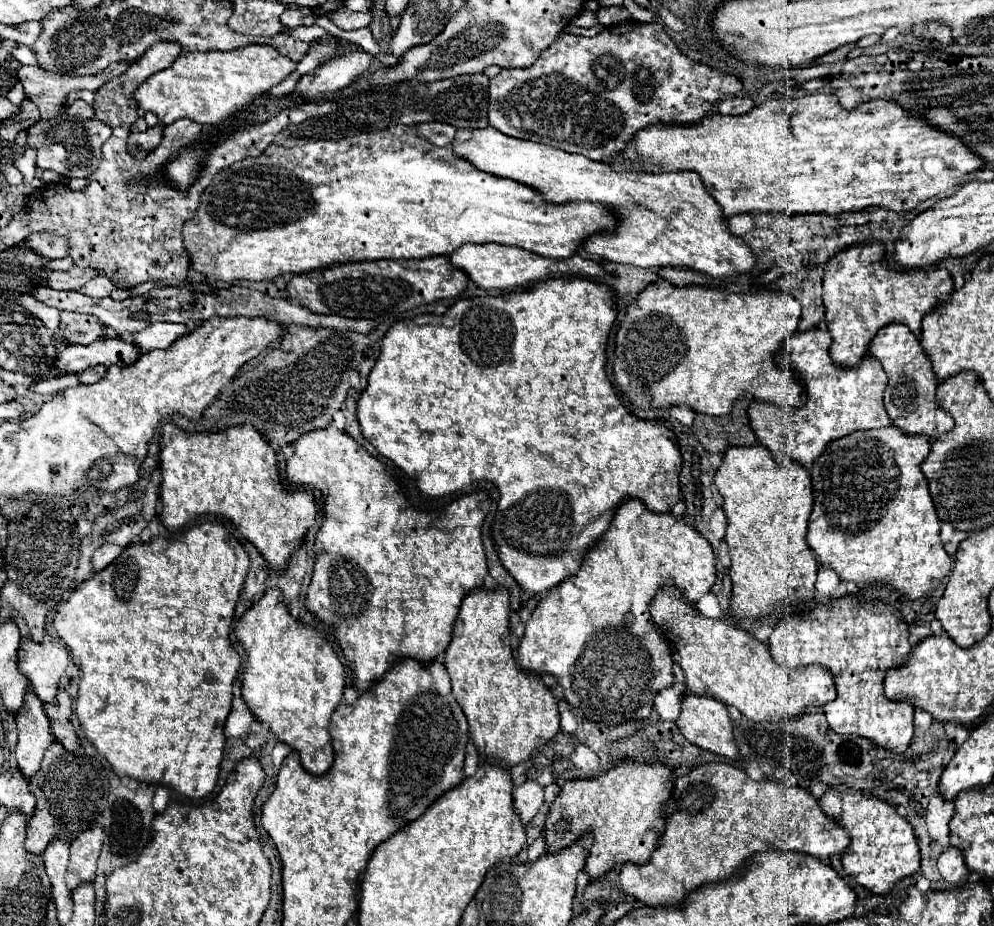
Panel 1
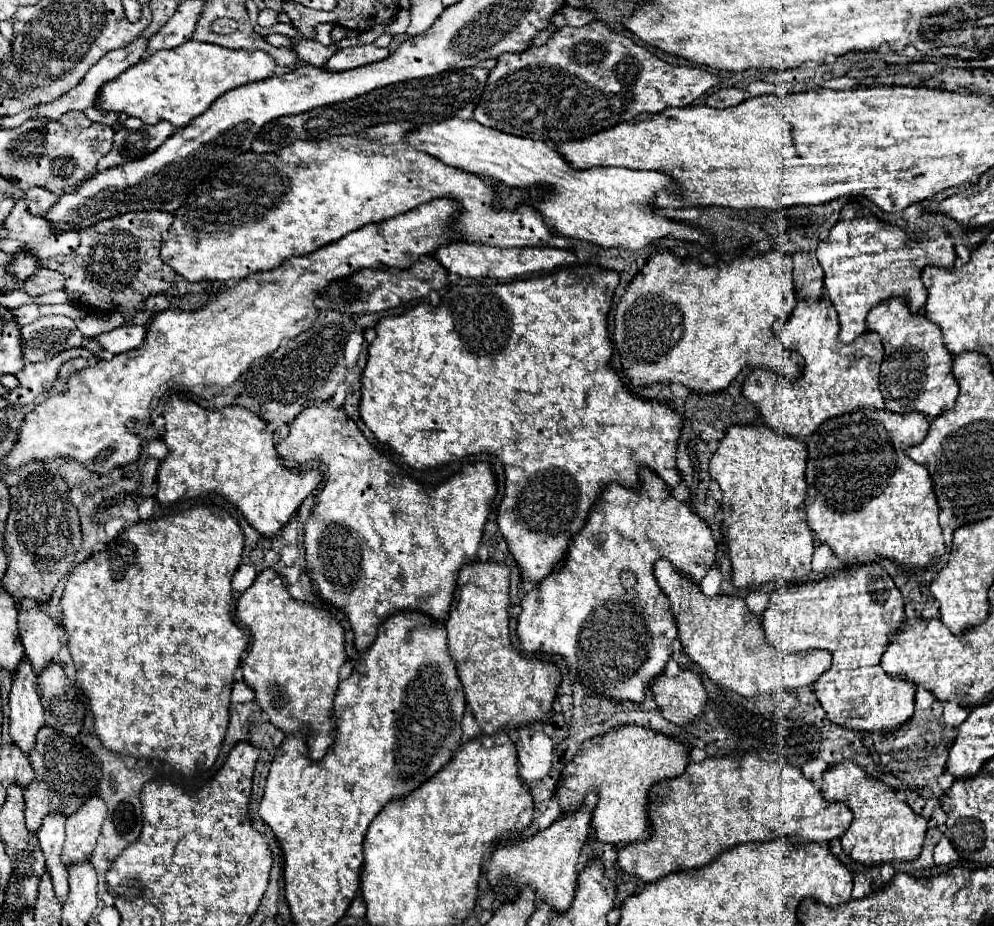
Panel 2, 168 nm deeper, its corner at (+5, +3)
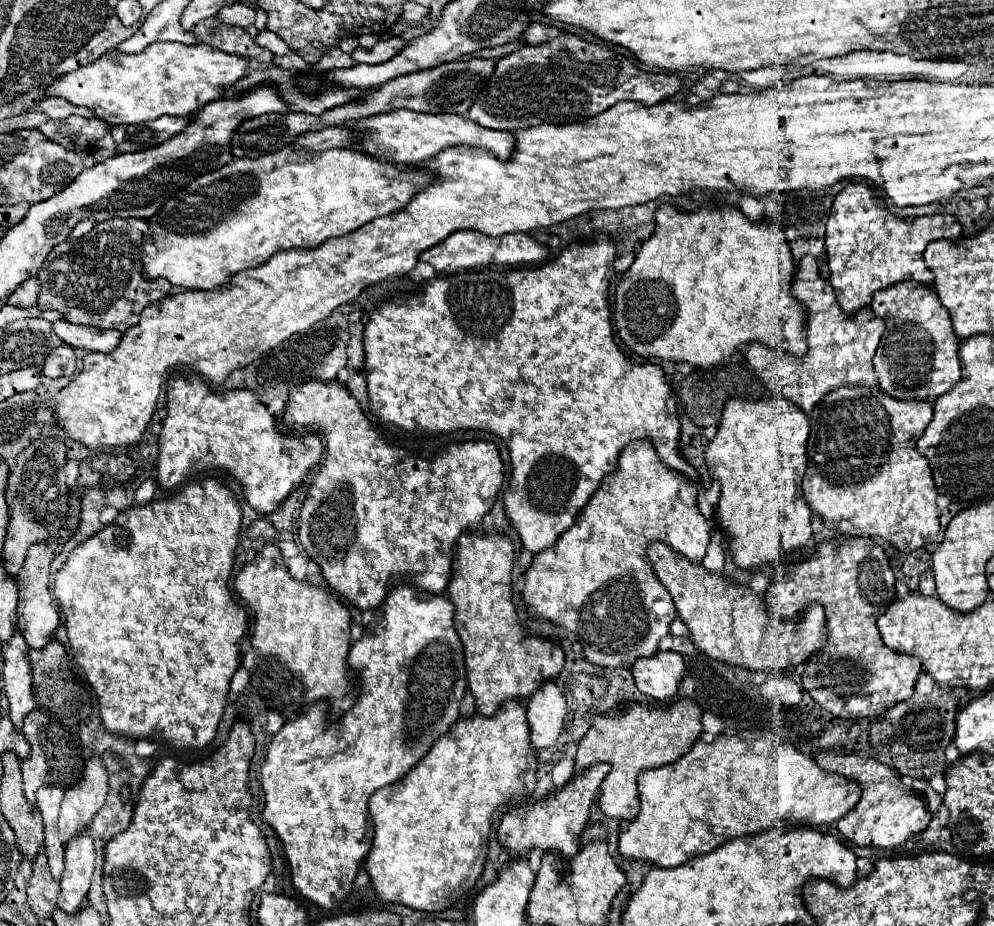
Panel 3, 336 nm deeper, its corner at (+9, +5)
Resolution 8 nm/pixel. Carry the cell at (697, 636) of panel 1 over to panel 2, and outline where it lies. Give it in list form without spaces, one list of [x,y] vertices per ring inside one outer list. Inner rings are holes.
[[[657,560],[653,566],[661,590],[671,600],[677,618],[679,640],[685,654],[701,666],[701,670],[721,688],[729,688],[741,696],[773,694],[777,690],[799,690],[813,682],[831,666],[827,650],[807,650],[785,654],[769,646],[761,618],[753,614],[739,596],[705,596],[699,584],[693,584],[667,560]]]

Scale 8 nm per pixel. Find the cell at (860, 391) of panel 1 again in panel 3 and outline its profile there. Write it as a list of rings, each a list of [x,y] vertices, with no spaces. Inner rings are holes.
[[[805,256],[793,280],[791,294],[795,300],[807,306],[807,354],[803,358],[793,358],[777,348],[753,342],[747,348],[747,368],[759,378],[765,388],[779,398],[791,400],[805,414],[809,414],[829,392],[835,388],[855,388],[855,386],[877,386],[877,376],[873,372],[873,356],[883,336],[885,324],[873,316],[871,308],[859,310],[853,316],[841,312],[833,288],[829,282],[821,280],[815,266],[815,258]]]

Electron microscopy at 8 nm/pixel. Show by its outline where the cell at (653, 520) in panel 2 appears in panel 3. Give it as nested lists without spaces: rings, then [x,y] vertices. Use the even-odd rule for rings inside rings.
[[[637,440],[625,446],[619,456],[617,472],[605,476],[599,490],[577,514],[575,524],[559,536],[553,548],[547,548],[533,558],[533,564],[525,572],[523,590],[527,616],[549,620],[551,624],[561,626],[567,634],[573,634],[575,642],[581,642],[583,646],[583,658],[595,666],[631,668],[637,658],[655,656],[659,640],[669,634],[669,624],[677,612],[669,592],[657,580],[647,560],[647,548],[651,542],[659,540],[675,552],[687,556],[693,564],[699,564],[705,556],[711,528],[707,526],[695,500],[695,486],[679,472],[661,464],[649,440]]]

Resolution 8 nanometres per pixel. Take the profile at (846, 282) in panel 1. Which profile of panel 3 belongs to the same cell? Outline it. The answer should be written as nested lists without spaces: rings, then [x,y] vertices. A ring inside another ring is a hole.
[[[849,184],[841,190],[833,202],[827,234],[825,252],[827,266],[831,270],[829,282],[833,286],[835,298],[845,314],[853,314],[867,308],[877,290],[893,286],[897,282],[913,280],[921,284],[931,284],[933,274],[925,268],[923,252],[933,240],[959,240],[961,226],[953,216],[921,216],[913,222],[905,222],[885,208],[877,206],[877,198],[867,184]]]

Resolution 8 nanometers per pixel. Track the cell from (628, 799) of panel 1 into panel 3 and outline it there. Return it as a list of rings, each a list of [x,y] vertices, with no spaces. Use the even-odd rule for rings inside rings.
[[[691,700],[673,702],[669,708],[649,708],[647,704],[633,704],[631,708],[613,708],[597,716],[589,732],[577,744],[575,774],[583,774],[589,766],[607,762],[611,772],[601,784],[599,810],[607,818],[631,822],[637,808],[637,776],[643,770],[661,768],[675,762],[697,742],[701,734],[701,708]]]

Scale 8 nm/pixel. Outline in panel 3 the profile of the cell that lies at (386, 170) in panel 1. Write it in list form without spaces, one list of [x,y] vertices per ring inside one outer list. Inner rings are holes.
[[[287,146],[279,152],[271,152],[271,154],[263,154],[259,158],[235,158],[231,160],[227,166],[207,172],[203,176],[199,176],[197,180],[193,180],[187,188],[183,188],[175,198],[167,200],[163,204],[163,208],[157,212],[157,216],[149,218],[149,236],[143,244],[143,268],[145,268],[145,276],[155,280],[155,278],[167,278],[171,284],[175,286],[183,286],[183,288],[191,288],[191,290],[213,290],[221,284],[225,284],[229,280],[231,274],[237,274],[241,270],[253,268],[253,266],[261,266],[263,262],[267,262],[275,252],[279,250],[291,250],[291,248],[317,248],[319,244],[323,244],[329,238],[341,236],[341,234],[349,234],[353,230],[357,230],[359,226],[367,224],[369,220],[375,220],[379,216],[385,214],[393,214],[403,210],[411,198],[421,192],[423,188],[427,188],[431,182],[435,180],[435,174],[429,168],[415,168],[415,166],[403,166],[403,164],[393,164],[393,162],[381,162],[379,158],[355,150],[355,148],[339,148],[339,150],[325,150],[325,152],[307,152],[307,150],[297,150],[293,146]]]

